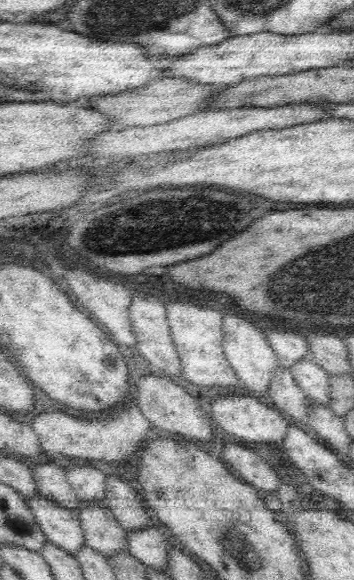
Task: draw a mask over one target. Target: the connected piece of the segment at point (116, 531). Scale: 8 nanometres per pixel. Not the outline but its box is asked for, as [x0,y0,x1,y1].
[77,501,127,559]

